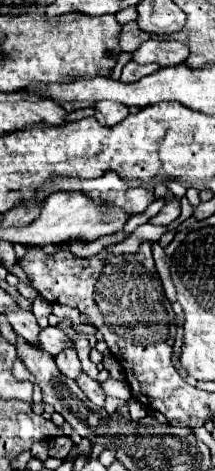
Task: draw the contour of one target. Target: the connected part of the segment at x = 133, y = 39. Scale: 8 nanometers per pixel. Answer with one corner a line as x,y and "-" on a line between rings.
136,21
123,25
123,31
119,35
119,47
121,51
132,53
146,41
147,34
144,33
137,25

